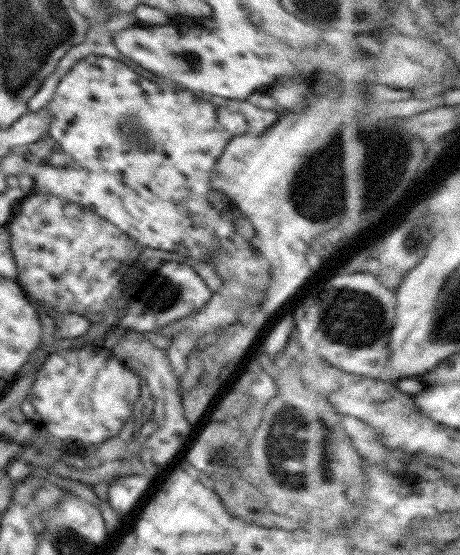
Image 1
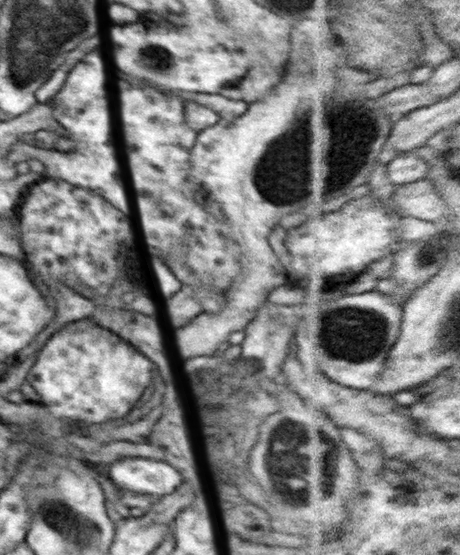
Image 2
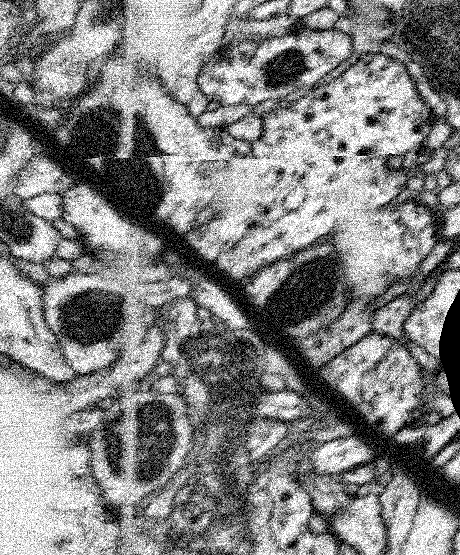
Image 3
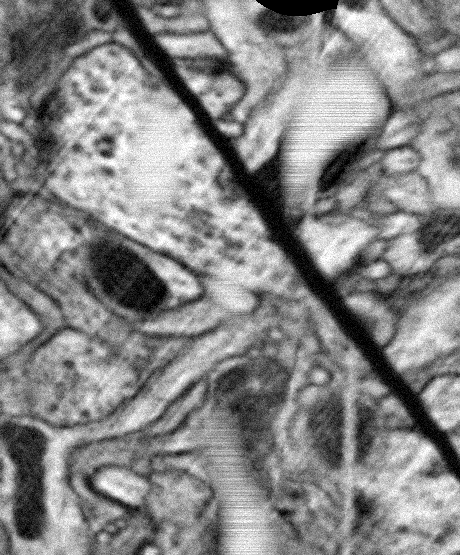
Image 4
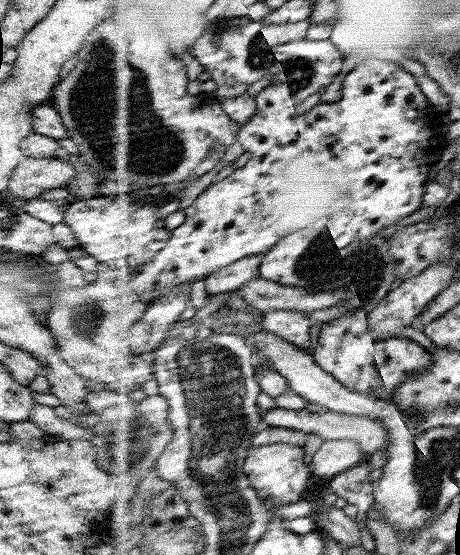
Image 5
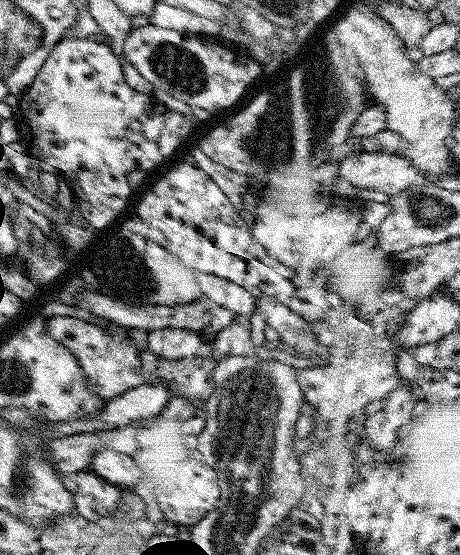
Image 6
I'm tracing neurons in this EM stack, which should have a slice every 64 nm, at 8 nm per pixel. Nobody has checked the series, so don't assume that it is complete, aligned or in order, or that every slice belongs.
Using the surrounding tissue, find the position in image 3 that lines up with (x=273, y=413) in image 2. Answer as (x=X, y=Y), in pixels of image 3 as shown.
(x=169, y=393)

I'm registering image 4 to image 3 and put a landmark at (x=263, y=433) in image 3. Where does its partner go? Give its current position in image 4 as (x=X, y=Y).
(x=205, y=463)

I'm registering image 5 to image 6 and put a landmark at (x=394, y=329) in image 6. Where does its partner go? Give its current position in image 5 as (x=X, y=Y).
(x=38, y=325)

